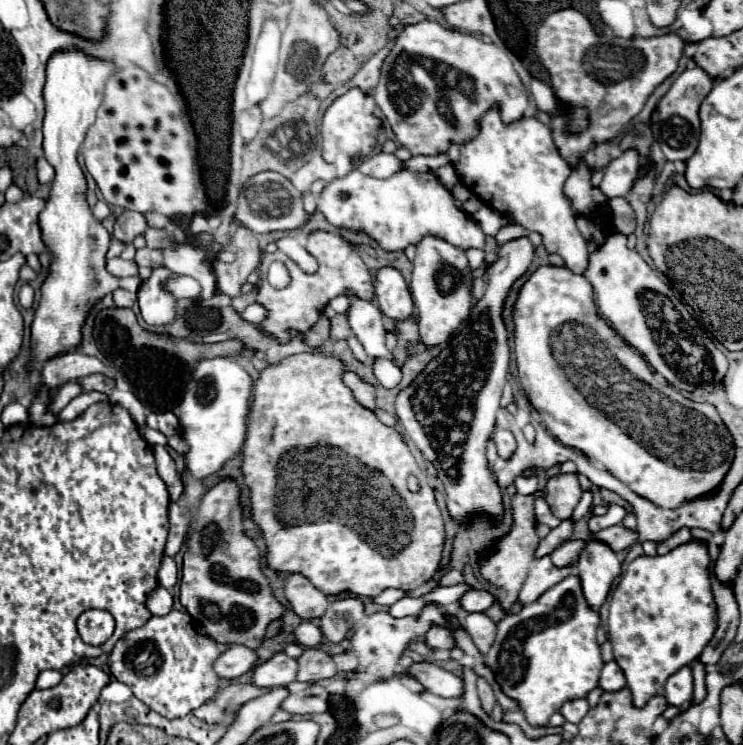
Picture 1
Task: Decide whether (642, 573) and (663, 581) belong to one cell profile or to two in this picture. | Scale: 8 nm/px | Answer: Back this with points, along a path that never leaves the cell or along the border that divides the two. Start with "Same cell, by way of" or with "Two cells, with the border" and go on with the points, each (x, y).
Same cell, by way of (652, 573)

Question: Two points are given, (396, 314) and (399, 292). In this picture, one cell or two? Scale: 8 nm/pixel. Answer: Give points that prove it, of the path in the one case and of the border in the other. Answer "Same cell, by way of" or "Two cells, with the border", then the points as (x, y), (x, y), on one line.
Same cell, by way of (394, 302)

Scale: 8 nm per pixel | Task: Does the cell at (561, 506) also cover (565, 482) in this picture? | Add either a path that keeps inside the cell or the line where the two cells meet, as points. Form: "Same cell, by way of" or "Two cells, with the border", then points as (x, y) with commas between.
Same cell, by way of (567, 495)

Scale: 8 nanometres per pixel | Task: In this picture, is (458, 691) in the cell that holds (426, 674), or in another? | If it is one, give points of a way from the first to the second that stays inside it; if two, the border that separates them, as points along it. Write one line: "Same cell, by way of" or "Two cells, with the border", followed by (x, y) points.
Same cell, by way of (442, 676)

